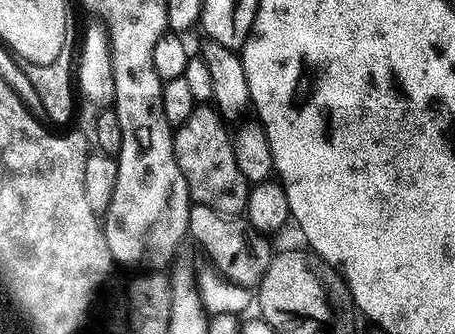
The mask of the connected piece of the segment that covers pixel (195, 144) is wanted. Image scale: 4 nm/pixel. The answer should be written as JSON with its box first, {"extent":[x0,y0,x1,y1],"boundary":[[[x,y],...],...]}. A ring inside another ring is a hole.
{"extent":[173,106,251,217],"boundary":[[[195,106],[192,117],[173,132],[174,156],[180,165],[180,173],[184,173],[184,181],[194,203],[208,205],[208,209],[227,217],[238,217],[245,212],[251,184],[246,182],[244,173],[240,173],[236,166],[234,141],[226,127],[227,120],[213,106]]]}

